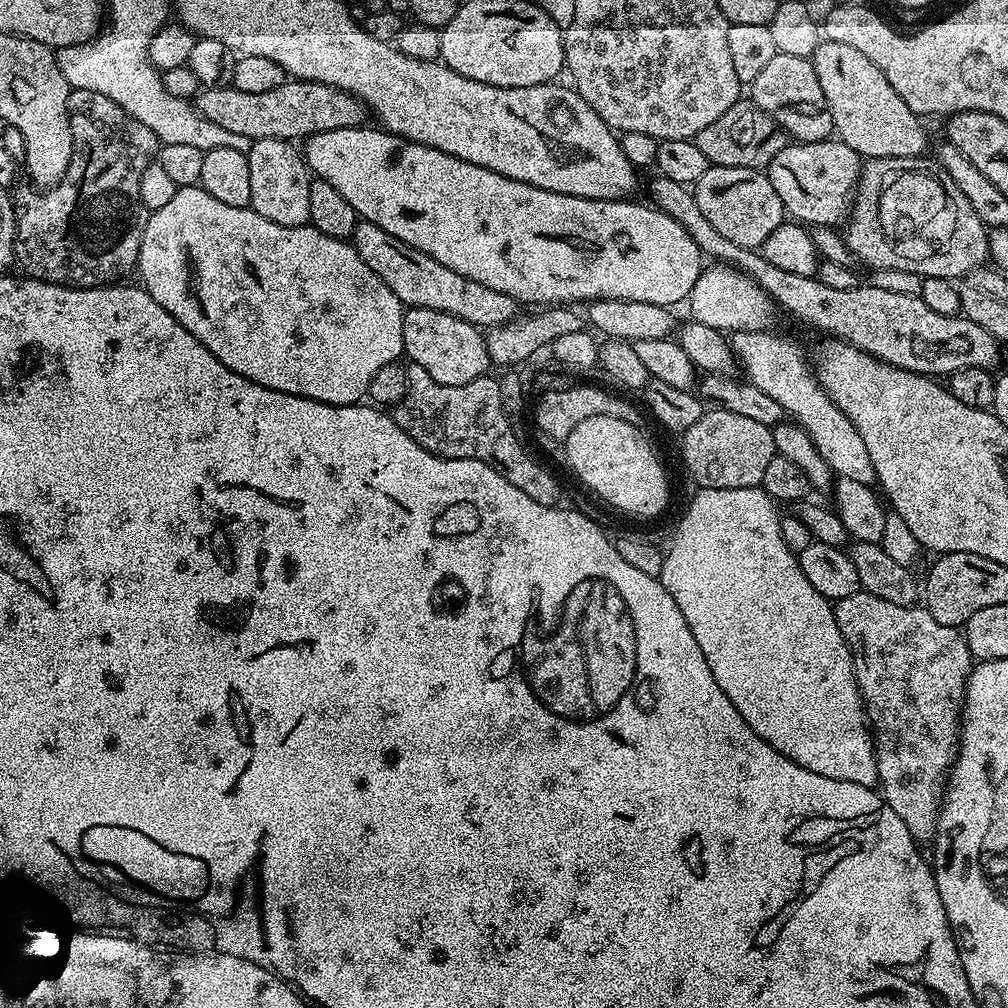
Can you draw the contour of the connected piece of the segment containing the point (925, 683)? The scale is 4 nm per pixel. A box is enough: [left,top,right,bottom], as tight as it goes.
[835,590,974,846]

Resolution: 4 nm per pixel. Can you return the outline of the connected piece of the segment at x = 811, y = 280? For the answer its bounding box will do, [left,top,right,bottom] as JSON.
[647,174,1001,378]

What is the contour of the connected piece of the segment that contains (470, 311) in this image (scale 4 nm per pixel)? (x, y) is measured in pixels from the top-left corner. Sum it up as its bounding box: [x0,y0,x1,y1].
[350,220,518,330]

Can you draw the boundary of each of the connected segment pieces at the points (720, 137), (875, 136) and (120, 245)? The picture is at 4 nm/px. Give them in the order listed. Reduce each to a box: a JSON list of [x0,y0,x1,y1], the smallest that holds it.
[[694,98,786,170],[810,40,928,160],[14,88,160,288]]

